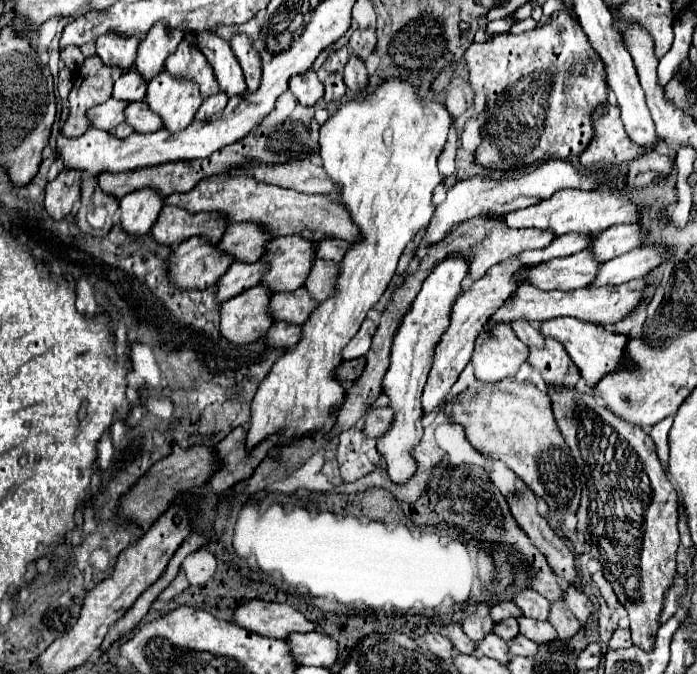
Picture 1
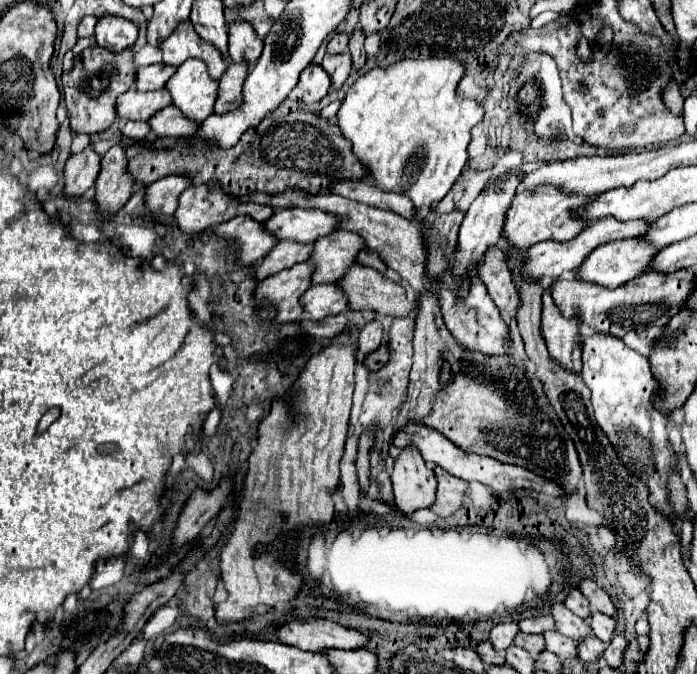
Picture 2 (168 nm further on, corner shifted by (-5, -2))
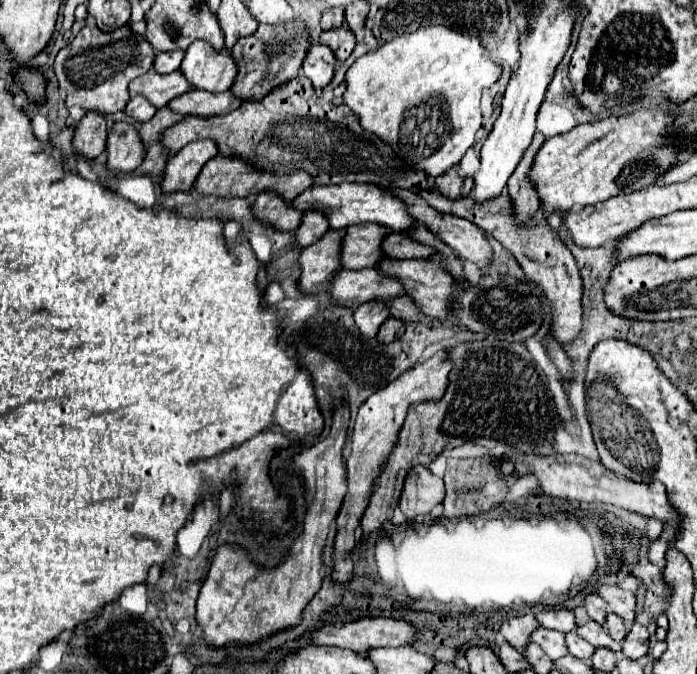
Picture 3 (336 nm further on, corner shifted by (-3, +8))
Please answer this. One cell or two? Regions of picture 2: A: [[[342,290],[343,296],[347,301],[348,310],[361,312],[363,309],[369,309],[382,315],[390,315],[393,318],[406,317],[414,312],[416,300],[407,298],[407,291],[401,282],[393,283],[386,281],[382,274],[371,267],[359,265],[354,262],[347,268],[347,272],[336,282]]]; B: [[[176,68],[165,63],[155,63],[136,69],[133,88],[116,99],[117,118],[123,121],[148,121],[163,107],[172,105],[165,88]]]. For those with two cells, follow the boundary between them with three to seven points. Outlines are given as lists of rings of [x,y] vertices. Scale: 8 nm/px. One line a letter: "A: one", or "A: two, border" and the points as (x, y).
A: one
B: two, border (133, 88), (140, 91), (163, 88)

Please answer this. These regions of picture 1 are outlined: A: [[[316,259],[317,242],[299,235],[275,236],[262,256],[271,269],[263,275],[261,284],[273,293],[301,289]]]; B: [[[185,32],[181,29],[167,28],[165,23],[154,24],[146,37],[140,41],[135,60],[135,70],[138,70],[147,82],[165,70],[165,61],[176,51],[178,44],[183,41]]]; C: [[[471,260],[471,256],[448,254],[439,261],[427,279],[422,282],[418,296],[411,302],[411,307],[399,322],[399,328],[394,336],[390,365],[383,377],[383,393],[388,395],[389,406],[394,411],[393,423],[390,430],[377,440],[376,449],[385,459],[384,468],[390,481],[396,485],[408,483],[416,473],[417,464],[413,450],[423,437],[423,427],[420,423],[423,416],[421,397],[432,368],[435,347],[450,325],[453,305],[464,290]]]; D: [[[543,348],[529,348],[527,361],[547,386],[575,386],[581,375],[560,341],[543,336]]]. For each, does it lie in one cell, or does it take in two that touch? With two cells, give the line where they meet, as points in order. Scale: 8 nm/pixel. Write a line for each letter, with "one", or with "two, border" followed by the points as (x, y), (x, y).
A: one
B: one
C: one
D: one

